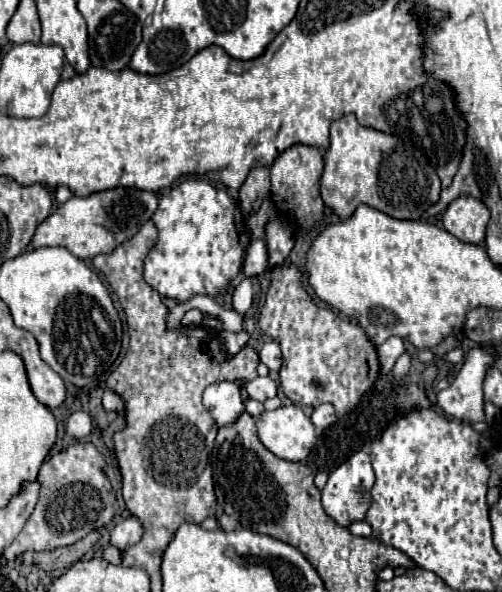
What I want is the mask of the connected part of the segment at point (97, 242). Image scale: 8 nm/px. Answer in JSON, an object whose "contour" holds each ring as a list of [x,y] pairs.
{"contour":[[[109,189],[101,193],[93,193],[89,197],[71,197],[65,205],[61,205],[43,225],[39,225],[31,247],[47,247],[61,245],[67,247],[79,259],[91,259],[99,253],[111,253],[119,243],[133,237],[139,227],[151,219],[157,209],[157,195],[139,189]]]}

